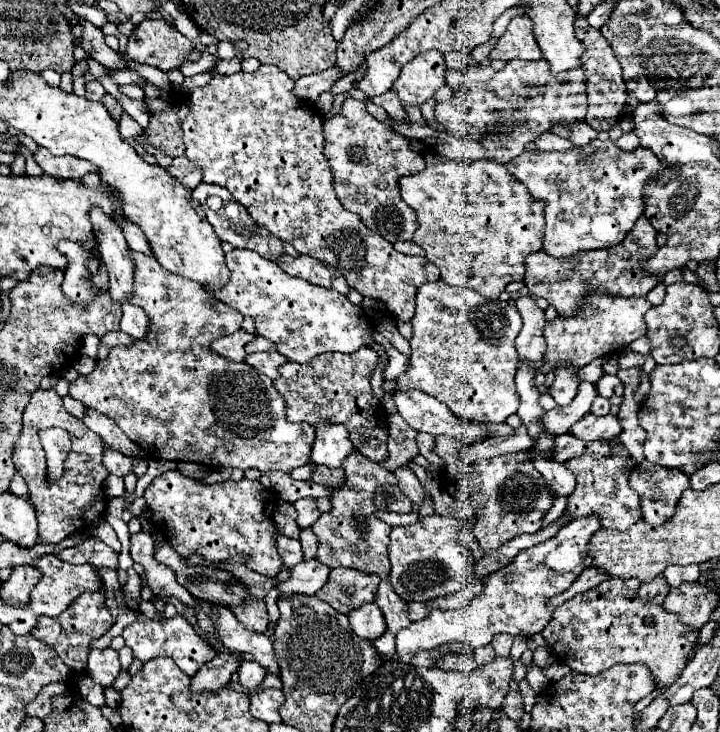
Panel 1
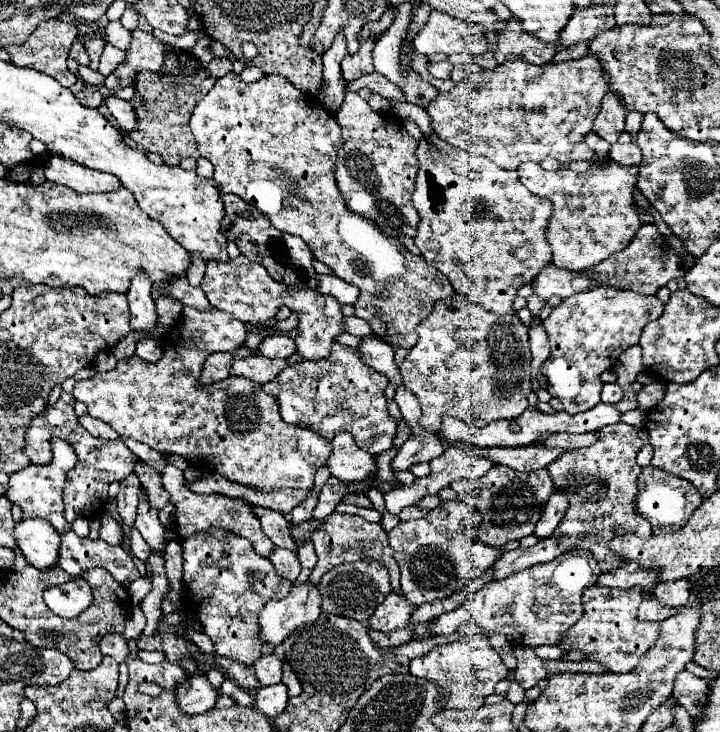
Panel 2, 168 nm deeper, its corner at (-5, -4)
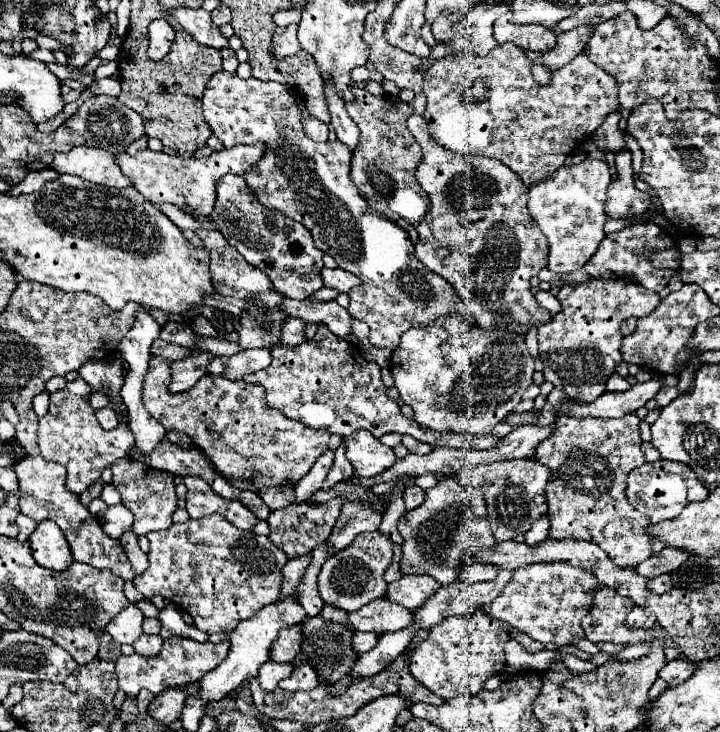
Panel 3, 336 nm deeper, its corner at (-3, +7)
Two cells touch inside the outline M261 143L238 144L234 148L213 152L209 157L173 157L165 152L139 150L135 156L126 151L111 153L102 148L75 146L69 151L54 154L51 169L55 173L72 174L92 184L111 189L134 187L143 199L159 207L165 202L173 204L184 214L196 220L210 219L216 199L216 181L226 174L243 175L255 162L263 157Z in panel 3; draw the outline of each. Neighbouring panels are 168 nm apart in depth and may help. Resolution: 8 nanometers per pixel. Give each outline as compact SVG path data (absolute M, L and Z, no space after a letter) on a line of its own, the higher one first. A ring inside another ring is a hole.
M261 143L253 145L238 144L234 148L213 152L209 157L183 158L173 157L165 152L139 150L135 156L126 151L114 153L114 160L123 175L131 181L143 199L159 207L165 202L173 204L184 214L196 220L210 219L216 199L216 181L226 174L243 175L255 162L263 157L264 147Z
M75 146L69 151L54 154L51 169L55 173L72 174L92 184L111 189L131 186L131 181L115 163L114 153L102 148Z

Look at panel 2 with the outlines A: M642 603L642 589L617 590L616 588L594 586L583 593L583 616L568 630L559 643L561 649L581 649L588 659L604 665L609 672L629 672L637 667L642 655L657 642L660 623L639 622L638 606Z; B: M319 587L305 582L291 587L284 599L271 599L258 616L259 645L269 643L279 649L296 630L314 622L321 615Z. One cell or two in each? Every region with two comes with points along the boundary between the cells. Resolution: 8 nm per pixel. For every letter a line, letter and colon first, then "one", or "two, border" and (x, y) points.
A: one
B: one

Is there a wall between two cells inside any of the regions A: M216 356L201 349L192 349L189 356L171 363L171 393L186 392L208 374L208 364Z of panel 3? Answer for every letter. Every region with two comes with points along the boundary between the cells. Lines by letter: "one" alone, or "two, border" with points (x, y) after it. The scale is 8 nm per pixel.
A: one

